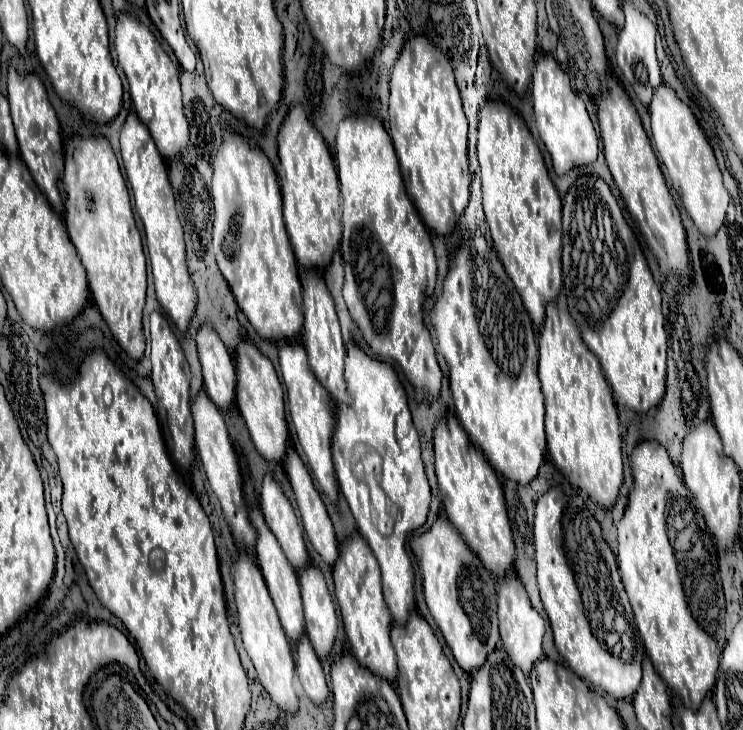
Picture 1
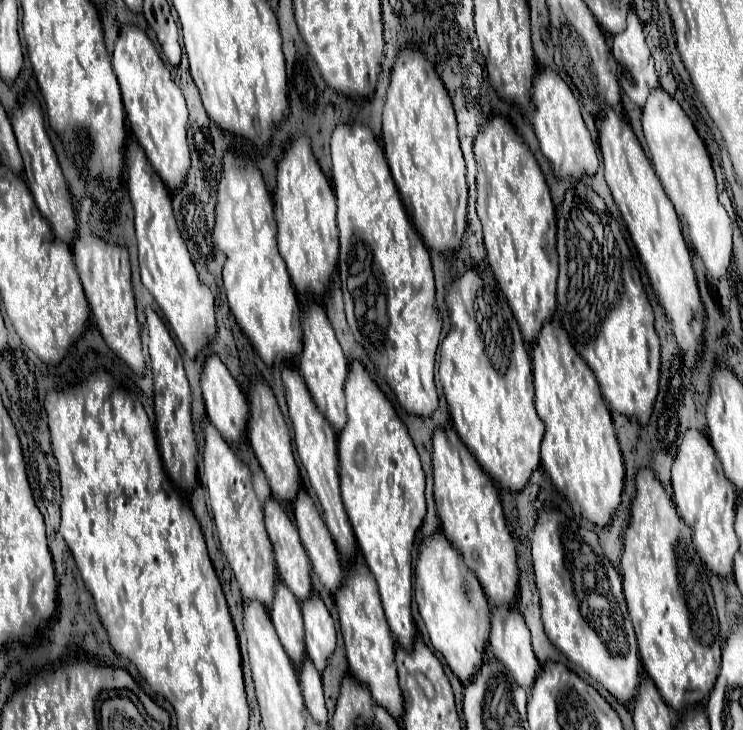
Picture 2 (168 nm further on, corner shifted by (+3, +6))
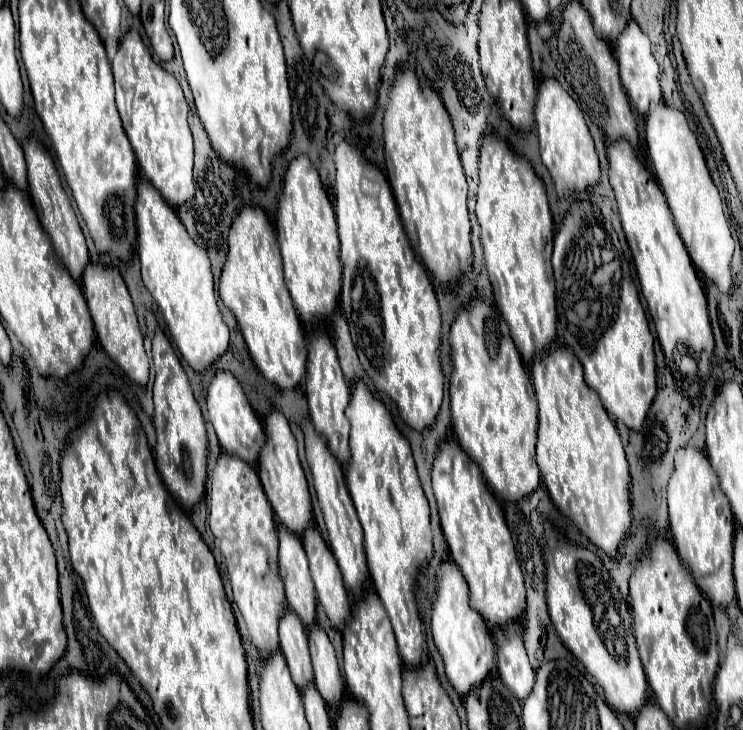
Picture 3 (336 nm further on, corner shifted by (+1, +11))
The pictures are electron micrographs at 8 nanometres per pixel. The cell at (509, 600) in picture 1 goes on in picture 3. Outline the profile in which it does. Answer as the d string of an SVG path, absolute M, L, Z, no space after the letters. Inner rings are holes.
M509 624L507 628L499 628L493 634L497 646L497 670L503 684L515 694L519 702L523 702L535 684L535 670L529 664L521 630L517 624Z

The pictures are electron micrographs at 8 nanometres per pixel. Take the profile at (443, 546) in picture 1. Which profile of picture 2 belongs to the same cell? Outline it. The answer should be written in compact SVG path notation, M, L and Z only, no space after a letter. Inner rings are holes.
M437 531L421 543L415 567L415 601L427 625L433 647L445 657L453 673L467 683L483 663L483 649L489 641L491 611L477 575L461 561L461 553Z

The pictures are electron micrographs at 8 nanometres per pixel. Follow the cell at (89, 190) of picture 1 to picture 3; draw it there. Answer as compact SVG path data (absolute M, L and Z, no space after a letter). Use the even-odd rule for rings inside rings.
M89 264L83 274L83 294L95 324L97 338L105 350L105 354L139 386L145 386L149 380L149 360L143 348L143 336L137 324L135 308L129 296L129 290L119 274L119 270Z

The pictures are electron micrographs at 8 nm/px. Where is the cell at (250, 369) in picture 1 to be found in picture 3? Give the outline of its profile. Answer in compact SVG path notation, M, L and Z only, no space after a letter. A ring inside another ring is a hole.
M271 410L265 418L265 446L259 456L259 478L265 488L265 494L273 506L273 512L281 526L285 526L295 536L303 536L307 528L313 526L313 510L311 510L311 494L307 486L305 472L301 468L297 456L297 444L291 434L287 418L279 410Z

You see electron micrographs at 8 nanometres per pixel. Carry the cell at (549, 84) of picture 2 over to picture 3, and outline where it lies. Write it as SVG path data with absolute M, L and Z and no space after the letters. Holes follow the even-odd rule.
M547 78L539 86L537 104L535 104L535 124L539 134L541 160L549 170L561 198L565 192L583 190L599 182L599 174L601 174L599 158L597 158L589 128L585 124L583 112L555 78Z

